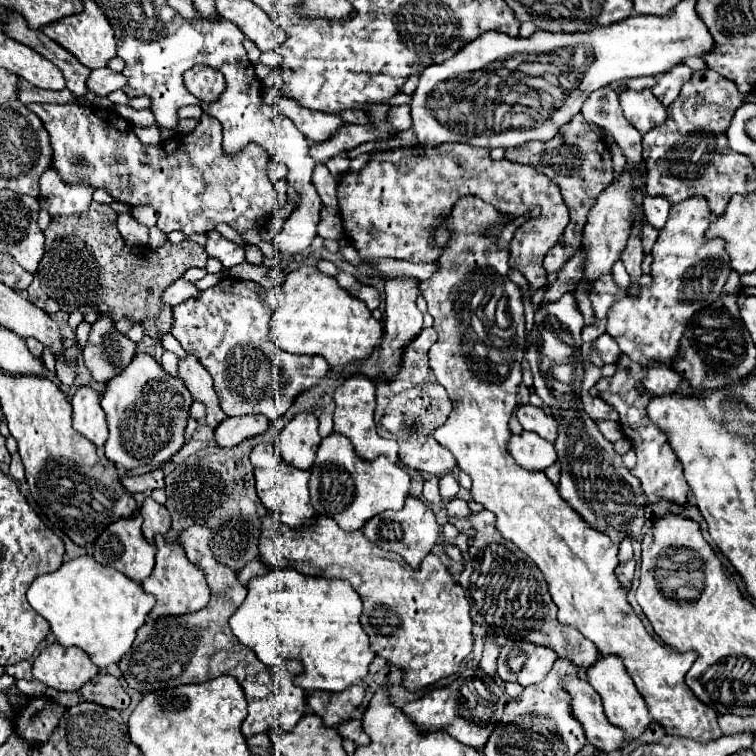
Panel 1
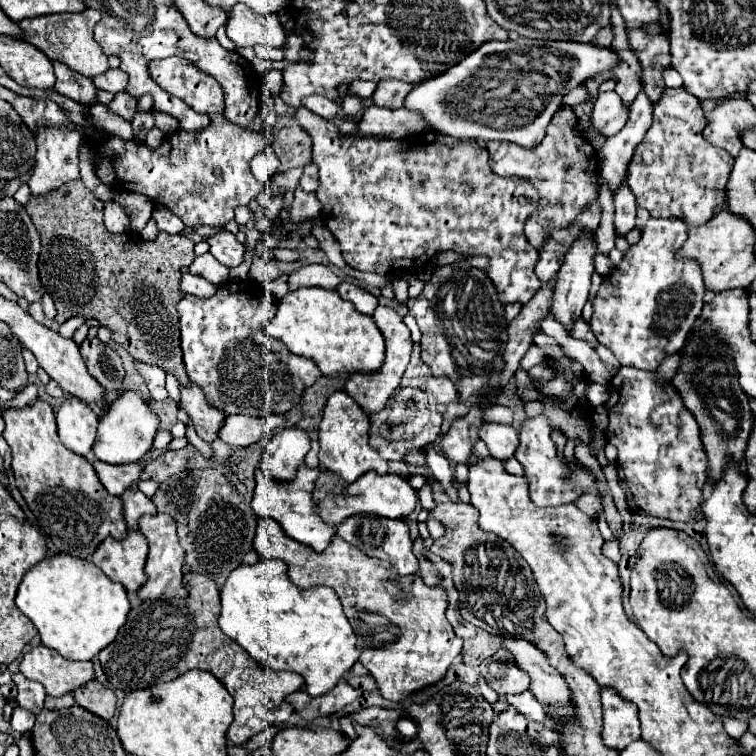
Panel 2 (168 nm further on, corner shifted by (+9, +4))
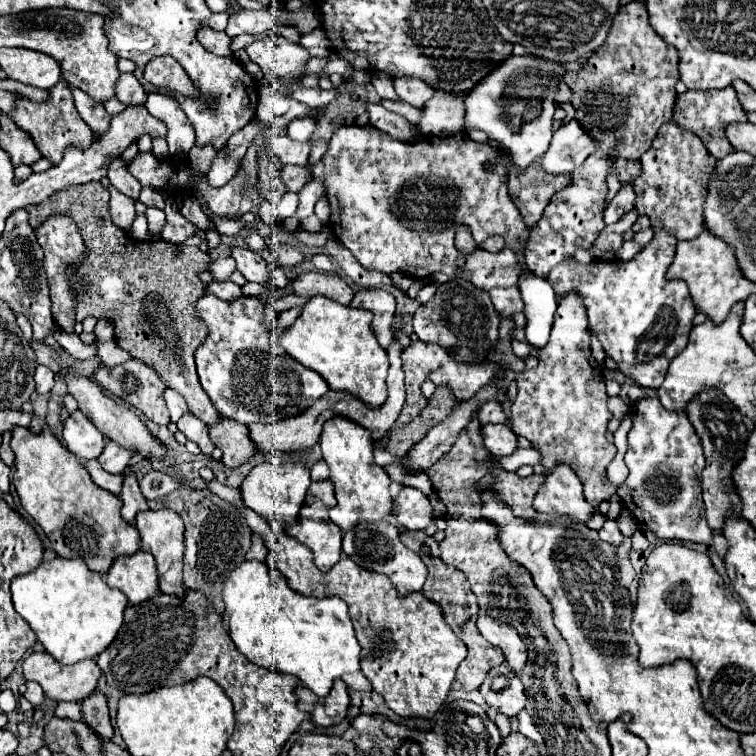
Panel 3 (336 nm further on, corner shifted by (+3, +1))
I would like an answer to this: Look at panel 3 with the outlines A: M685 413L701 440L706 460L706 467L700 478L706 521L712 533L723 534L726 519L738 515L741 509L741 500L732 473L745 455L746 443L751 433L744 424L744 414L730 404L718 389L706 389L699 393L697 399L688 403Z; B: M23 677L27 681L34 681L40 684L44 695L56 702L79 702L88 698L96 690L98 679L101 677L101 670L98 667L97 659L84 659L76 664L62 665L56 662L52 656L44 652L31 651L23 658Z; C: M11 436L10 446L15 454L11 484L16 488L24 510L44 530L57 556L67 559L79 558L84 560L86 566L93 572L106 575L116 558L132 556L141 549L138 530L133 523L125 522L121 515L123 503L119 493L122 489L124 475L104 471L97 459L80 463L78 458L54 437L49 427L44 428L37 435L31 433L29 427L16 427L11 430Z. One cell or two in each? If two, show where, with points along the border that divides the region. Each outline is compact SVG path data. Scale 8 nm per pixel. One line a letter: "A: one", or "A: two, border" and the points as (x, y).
A: one
B: one
C: two, border (83, 463), (83, 467), (95, 483), (103, 489), (118, 495)

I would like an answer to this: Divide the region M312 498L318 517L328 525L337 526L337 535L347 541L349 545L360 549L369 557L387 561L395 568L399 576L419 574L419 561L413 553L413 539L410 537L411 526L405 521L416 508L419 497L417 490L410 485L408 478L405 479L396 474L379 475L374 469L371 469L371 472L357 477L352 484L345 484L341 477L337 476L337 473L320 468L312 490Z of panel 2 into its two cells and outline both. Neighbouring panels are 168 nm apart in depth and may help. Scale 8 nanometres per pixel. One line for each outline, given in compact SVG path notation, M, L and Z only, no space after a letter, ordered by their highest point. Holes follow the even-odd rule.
M320 468L317 481L312 490L313 503L320 519L328 525L340 525L348 517L359 514L373 514L388 519L404 519L414 511L419 497L409 483L408 478L400 475L379 475L374 469L357 477L352 484L345 484L337 473L329 472L329 469Z
M373 514L352 515L337 525L337 535L349 545L360 549L369 557L382 559L390 563L399 576L419 574L419 561L413 553L413 539L410 537L410 525L404 519L388 519Z

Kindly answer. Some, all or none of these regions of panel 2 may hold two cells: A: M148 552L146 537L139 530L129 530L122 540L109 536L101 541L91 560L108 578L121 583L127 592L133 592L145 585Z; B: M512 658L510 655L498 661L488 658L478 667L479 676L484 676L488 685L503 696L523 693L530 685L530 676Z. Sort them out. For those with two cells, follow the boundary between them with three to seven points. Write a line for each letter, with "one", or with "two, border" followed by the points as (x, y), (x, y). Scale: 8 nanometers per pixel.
A: one
B: one

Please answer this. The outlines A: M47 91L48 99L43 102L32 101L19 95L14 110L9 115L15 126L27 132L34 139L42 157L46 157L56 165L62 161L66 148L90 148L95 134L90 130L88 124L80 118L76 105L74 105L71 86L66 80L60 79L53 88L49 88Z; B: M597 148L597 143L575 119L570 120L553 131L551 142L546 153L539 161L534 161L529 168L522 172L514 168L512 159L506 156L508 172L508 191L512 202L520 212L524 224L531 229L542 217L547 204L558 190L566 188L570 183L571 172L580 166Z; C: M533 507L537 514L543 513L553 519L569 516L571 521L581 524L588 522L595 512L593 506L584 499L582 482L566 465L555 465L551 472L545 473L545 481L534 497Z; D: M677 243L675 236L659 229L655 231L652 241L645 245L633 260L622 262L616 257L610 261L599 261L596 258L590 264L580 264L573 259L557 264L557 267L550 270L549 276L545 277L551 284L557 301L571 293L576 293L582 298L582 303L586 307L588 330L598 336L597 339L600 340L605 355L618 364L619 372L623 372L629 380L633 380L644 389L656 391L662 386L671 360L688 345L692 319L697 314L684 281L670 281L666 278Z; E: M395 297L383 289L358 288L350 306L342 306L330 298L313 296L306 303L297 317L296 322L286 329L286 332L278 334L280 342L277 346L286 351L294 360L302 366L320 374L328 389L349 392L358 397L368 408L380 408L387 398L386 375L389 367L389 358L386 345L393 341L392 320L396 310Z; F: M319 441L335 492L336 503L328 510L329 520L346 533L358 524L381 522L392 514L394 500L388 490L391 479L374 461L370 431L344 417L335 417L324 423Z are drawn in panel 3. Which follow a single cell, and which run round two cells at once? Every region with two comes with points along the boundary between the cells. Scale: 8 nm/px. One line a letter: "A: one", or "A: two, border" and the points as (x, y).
A: one
B: two, border (540, 160), (540, 166), (548, 173), (570, 175)
C: one
D: one
E: two, border (350, 306), (367, 309), (372, 314), (370, 328), (374, 332), (377, 341), (385, 346)
F: one

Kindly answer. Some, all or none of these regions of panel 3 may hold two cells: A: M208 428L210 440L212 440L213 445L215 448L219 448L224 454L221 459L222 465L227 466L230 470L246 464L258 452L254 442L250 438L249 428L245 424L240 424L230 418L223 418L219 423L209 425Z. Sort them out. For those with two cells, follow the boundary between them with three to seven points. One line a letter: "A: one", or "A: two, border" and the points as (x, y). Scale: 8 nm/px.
A: one

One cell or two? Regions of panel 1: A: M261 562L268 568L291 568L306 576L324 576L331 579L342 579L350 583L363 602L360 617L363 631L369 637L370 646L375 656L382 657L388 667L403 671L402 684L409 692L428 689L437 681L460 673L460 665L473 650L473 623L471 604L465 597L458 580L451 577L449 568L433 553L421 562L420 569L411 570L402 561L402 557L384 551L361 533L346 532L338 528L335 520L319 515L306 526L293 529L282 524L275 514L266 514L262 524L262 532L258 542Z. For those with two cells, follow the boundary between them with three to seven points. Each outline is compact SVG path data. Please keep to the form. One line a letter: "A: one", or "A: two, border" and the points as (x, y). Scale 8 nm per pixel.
A: one

